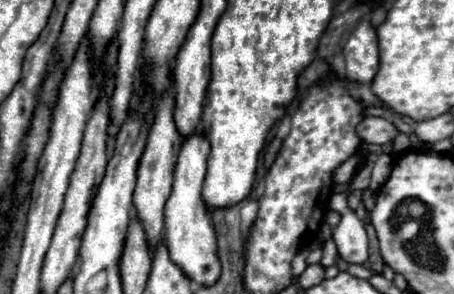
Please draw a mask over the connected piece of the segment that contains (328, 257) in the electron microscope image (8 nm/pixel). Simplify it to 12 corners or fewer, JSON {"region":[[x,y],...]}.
{"region":[[334,241],[324,243],[324,257],[320,265],[326,269],[336,265]]}

